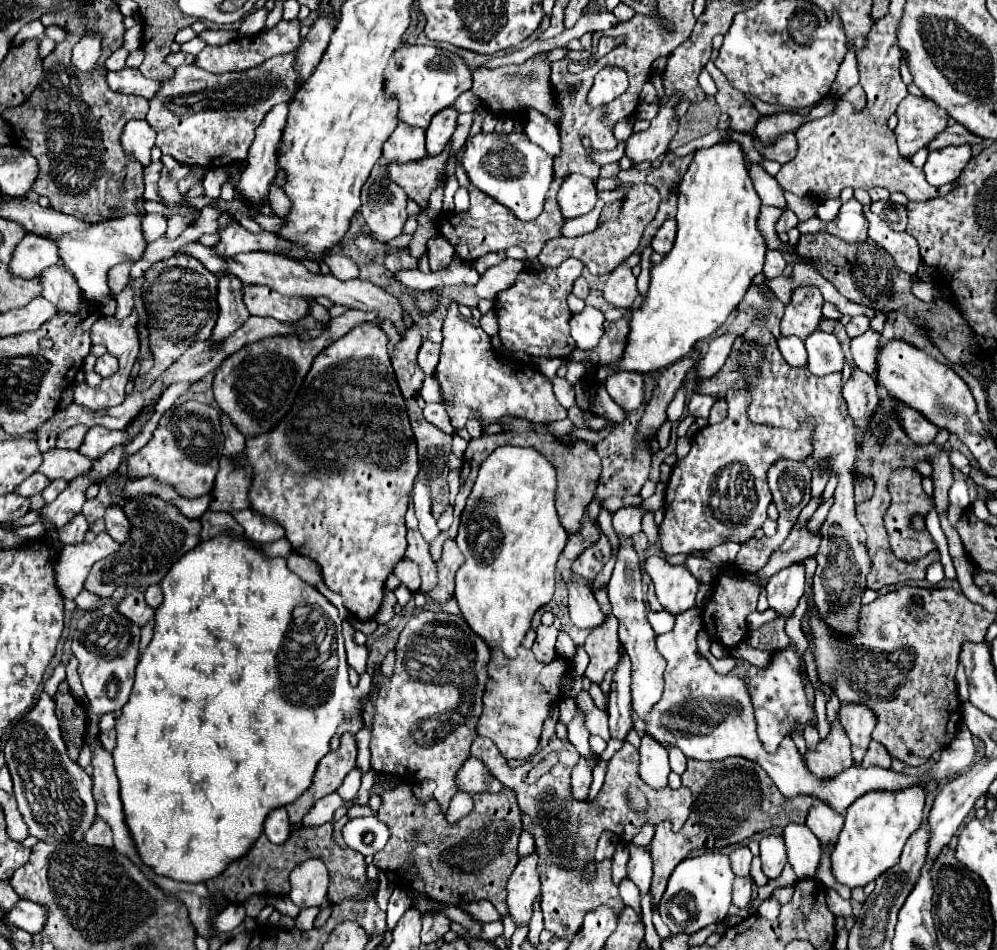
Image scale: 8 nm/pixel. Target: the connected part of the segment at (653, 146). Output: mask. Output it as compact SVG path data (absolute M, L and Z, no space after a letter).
M669 96L669 100L659 106L659 112L651 120L651 126L645 132L633 134L627 140L625 154L631 158L631 162L643 162L643 160L655 162L661 154L667 152L667 146L675 136L679 124L675 114L679 102L681 100L677 100L675 96Z

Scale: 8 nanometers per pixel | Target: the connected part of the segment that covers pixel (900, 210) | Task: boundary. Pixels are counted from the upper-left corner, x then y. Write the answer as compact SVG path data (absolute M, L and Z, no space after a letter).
M877 200L871 204L871 212L881 216L881 220L885 220L889 224L891 230L895 232L903 232L907 226L907 212L903 206L893 204L891 200Z

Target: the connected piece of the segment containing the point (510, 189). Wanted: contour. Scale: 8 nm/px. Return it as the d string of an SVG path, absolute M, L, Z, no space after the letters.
M513 130L511 134L479 132L469 136L461 164L475 188L505 204L519 220L535 220L543 212L545 194L553 178L553 160L541 146L533 144L523 130Z

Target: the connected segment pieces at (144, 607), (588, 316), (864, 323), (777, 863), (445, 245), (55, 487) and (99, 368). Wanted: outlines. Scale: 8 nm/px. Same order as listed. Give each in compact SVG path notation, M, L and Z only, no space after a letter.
M143 592L127 594L123 600L119 600L117 608L121 614L125 614L129 620L133 620L139 626L145 626L145 622L149 618L153 618L153 614L155 614L155 610L145 602Z
M585 306L585 310L577 316L571 318L571 336L577 344L577 348L581 350L589 350L595 348L603 336L603 314L593 308L593 306Z
M855 316L855 318L851 318L851 322L847 324L847 334L851 336L851 338L857 338L857 336L861 336L865 330L869 330L869 318L865 318L865 316Z
M765 836L761 842L761 868L769 880L775 880L787 864L785 844L781 836Z
M433 236L427 242L427 258L429 258L429 270L441 270L443 266L449 266L453 260L453 246L441 238L441 236Z
M53 480L53 482L51 482L51 484L49 484L45 490L43 490L45 500L47 500L47 502L53 502L53 500L55 500L55 498L57 498L57 496L59 496L59 494L61 494L65 488L67 488L67 484L69 484L67 480Z
M109 352L97 358L95 372L99 372L103 378L107 378L107 376L113 376L117 370L119 370L119 362L117 362L117 358L115 358L115 356L111 356Z

